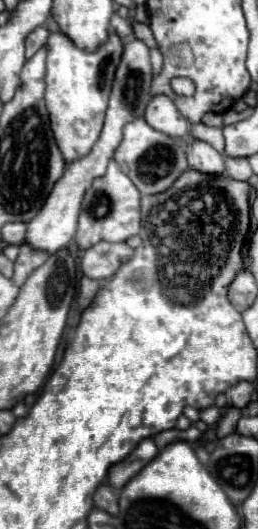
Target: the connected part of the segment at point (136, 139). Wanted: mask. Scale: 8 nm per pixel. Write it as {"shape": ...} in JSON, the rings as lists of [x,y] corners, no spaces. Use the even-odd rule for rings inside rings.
{"shape":[[[137,117],[129,125],[125,125],[123,141],[115,149],[113,159],[121,165],[123,171],[127,171],[129,179],[137,185],[141,195],[161,193],[161,189],[167,189],[187,169],[187,157],[183,145],[177,139],[153,129],[143,117]]]}

